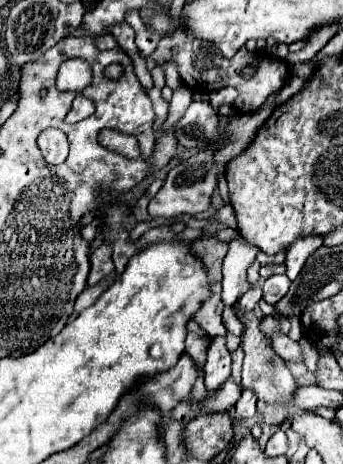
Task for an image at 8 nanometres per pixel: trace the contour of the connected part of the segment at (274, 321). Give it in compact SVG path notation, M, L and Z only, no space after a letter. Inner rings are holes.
M263 317L261 319L261 333L271 341L271 337L273 337L273 333L275 331L281 331L281 327L279 327L279 319L277 317Z

